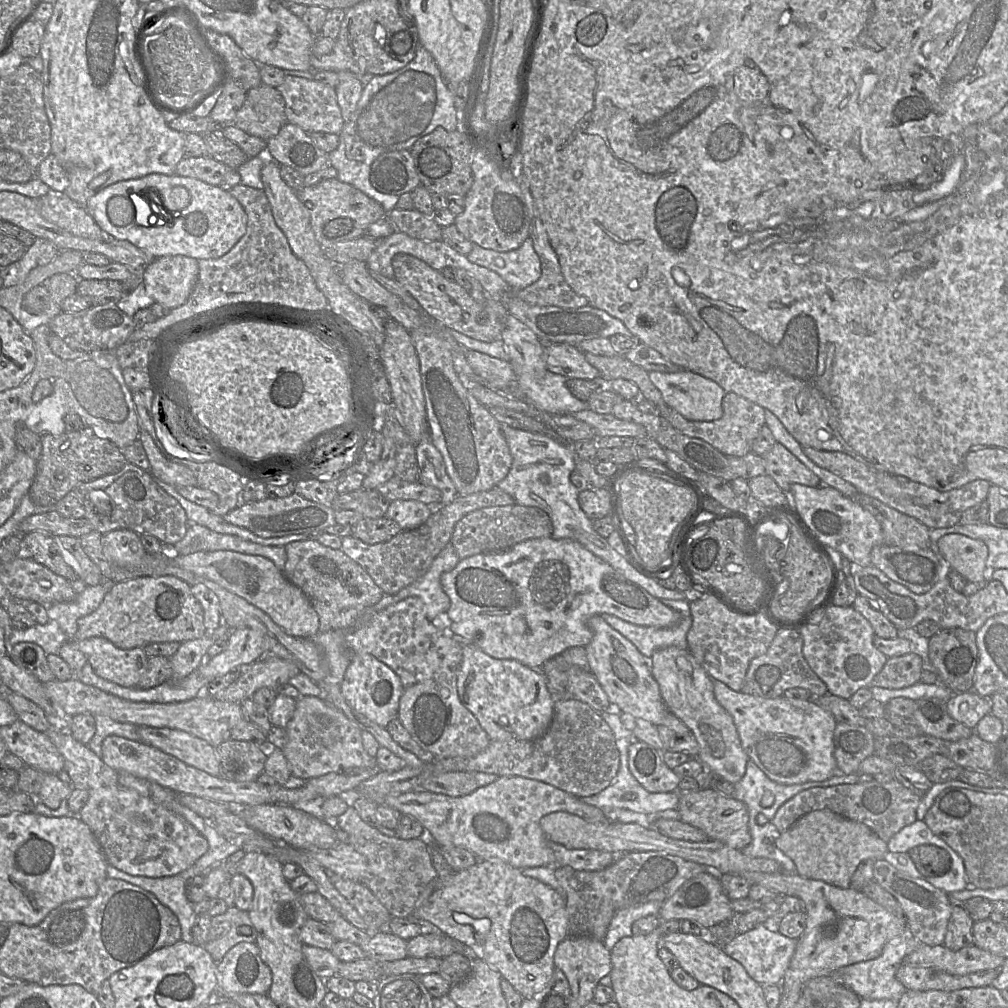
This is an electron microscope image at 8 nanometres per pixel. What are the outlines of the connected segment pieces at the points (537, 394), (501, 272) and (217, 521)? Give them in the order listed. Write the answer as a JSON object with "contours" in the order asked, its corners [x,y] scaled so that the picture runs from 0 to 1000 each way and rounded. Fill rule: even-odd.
{"contours":[[[[543,367],[540,375],[536,377],[536,380],[527,381],[527,385],[524,386],[524,395],[525,397],[531,400],[531,404],[534,407],[537,407],[549,412],[556,412],[556,411],[568,412],[571,409],[583,406],[582,399],[571,395],[565,389],[565,387],[562,382],[563,377],[563,375],[562,375],[561,373],[551,371]]],[[[527,234],[515,246],[504,250],[478,246],[469,241],[463,256],[467,261],[493,271],[511,289],[531,281],[538,271],[537,260],[530,248]]],[[[158,475],[154,476],[168,491],[173,493],[180,500],[185,508],[188,517],[203,522],[208,526],[214,527],[216,529],[236,532],[242,536],[246,536],[263,542],[283,543],[283,541],[293,537],[304,537],[311,535],[315,536],[315,531],[309,530],[291,530],[271,534],[262,534],[256,532],[244,524],[234,522],[225,518],[224,516],[222,516],[221,512],[210,509],[202,502],[188,497],[169,480],[159,477]]]]}

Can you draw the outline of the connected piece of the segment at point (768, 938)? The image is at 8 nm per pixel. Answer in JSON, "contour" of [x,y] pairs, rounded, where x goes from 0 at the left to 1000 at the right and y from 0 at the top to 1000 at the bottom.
{"contour":[[[755,917],[737,927],[732,927],[717,938],[718,944],[732,953],[742,967],[756,978],[774,977],[789,945],[791,932],[782,931],[769,922],[769,918]]]}

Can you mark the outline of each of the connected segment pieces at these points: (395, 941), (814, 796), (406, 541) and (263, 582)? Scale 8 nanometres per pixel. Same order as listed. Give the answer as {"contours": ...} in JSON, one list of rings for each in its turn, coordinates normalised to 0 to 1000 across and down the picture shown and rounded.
{"contours":[[[[375,924],[368,927],[365,936],[356,938],[364,950],[377,955],[386,955],[405,949],[404,935],[390,926]]],[[[888,773],[880,777],[832,778],[821,781],[802,782],[776,798],[766,816],[774,826],[782,823],[793,812],[808,804],[823,804],[840,813],[858,817],[876,834],[910,813],[909,805],[915,791],[910,790]]],[[[493,483],[479,488],[456,492],[446,500],[432,502],[429,511],[413,525],[400,526],[387,536],[363,540],[351,532],[339,534],[338,546],[357,560],[382,589],[394,589],[419,572],[440,543],[447,538],[451,521],[463,510],[477,504],[511,501],[510,494]]],[[[196,547],[182,552],[173,552],[174,560],[191,569],[210,575],[224,585],[243,593],[264,607],[271,616],[288,630],[309,633],[316,627],[317,614],[306,591],[289,578],[272,558],[257,551],[233,547]]]]}

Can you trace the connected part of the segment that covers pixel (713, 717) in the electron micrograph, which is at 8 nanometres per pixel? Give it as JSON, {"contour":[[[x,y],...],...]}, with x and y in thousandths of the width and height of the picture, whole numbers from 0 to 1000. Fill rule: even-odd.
{"contour":[[[670,641],[656,643],[644,655],[647,670],[663,705],[687,725],[693,739],[690,752],[712,772],[730,778],[738,770],[743,752],[736,743],[726,710],[709,693],[708,675],[683,644]]]}

